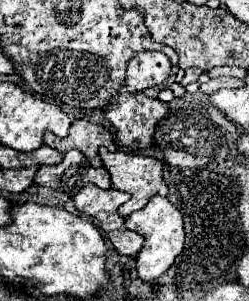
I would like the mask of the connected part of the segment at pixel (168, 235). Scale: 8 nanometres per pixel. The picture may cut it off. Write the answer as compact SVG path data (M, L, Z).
M151 197L151 201L143 209L125 217L125 227L145 235L145 245L137 255L137 273L143 281L153 281L161 277L173 265L175 257L183 251L183 215L181 211L177 211L177 207L173 207L173 203L167 201L167 197Z

